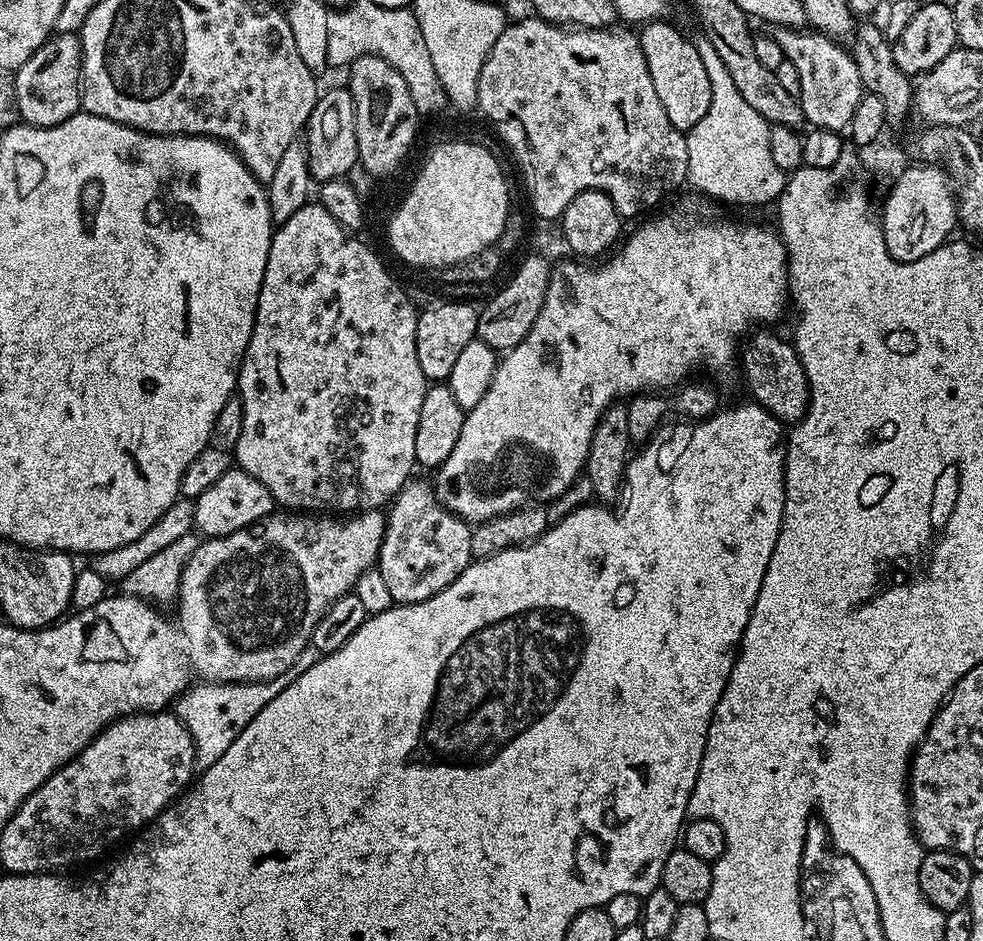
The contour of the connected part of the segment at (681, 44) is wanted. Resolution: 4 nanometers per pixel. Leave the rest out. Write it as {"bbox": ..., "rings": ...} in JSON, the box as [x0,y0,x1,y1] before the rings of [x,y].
{"bbox":[638,18,710,134],"rings":[[[663,18],[645,23],[638,35],[646,66],[650,70],[650,82],[654,82],[654,91],[658,93],[658,102],[662,102],[662,110],[666,110],[666,118],[670,118],[672,125],[687,134],[705,117],[710,107],[710,79],[695,43],[691,39],[688,41],[674,25],[667,22]]]}

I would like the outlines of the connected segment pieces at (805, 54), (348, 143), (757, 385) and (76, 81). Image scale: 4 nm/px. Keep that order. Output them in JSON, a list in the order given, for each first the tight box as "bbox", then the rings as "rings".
[{"bbox":[775,28,865,133],"rings":[[[780,28],[775,33],[778,46],[782,46],[784,51],[785,60],[789,60],[794,70],[798,70],[798,78],[802,81],[798,97],[802,114],[812,128],[825,128],[831,132],[843,133],[850,118],[854,118],[854,110],[865,93],[858,66],[851,51],[845,45],[844,48],[840,45],[843,43],[822,32],[804,31]]]},{"bbox":[302,86,358,181],"rings":[[[347,86],[331,90],[328,94],[317,96],[316,105],[310,114],[302,133],[304,149],[308,155],[308,169],[313,181],[339,180],[347,177],[348,171],[357,167],[358,134],[354,126],[356,103]]]},{"bbox":[738,330,808,426],"rings":[[[772,330],[753,331],[739,353],[738,364],[744,367],[744,380],[752,391],[751,399],[761,404],[775,420],[791,426],[804,419],[808,410],[808,379],[800,365],[796,345],[785,337],[784,340],[775,336]]]},{"bbox":[15,32,82,128],"rings":[[[56,32],[49,36],[41,46],[20,68],[15,69],[16,105],[20,111],[19,119],[33,128],[49,128],[66,122],[71,116],[81,111],[80,67],[82,50],[80,38],[74,32]]]}]

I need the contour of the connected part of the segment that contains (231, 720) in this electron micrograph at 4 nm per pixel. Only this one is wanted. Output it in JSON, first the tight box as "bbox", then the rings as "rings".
{"bbox":[174,646,321,770],"rings":[[[309,646],[302,650],[302,654],[298,654],[290,670],[286,670],[282,676],[273,680],[263,680],[253,684],[193,683],[188,691],[182,693],[175,701],[174,711],[186,726],[194,742],[197,769],[203,770],[214,766],[214,762],[218,762],[218,758],[222,758],[222,754],[230,750],[230,742],[234,742],[234,738],[238,738],[238,734],[242,734],[242,730],[246,730],[246,726],[254,722],[258,710],[262,710],[266,702],[278,698],[278,694],[282,694],[282,690],[286,690],[286,686],[290,686],[294,678],[310,670],[310,666],[314,666],[320,658],[321,652]]]}

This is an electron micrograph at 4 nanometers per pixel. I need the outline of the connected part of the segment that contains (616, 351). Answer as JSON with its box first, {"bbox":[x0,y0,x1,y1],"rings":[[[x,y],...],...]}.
{"bbox":[434,212,789,525],"rings":[[[668,212],[665,216],[642,225],[628,241],[626,240],[619,245],[620,253],[617,256],[609,255],[603,261],[605,264],[601,268],[587,268],[584,265],[587,263],[572,259],[573,261],[568,260],[565,264],[560,264],[557,268],[555,265],[551,269],[546,298],[542,302],[542,310],[530,334],[526,334],[526,338],[522,338],[518,346],[514,346],[499,357],[494,378],[490,382],[490,390],[486,390],[486,395],[482,397],[482,402],[478,402],[478,406],[467,409],[462,422],[462,434],[458,434],[454,451],[435,473],[437,476],[436,480],[434,479],[434,491],[436,499],[448,511],[453,512],[461,520],[467,520],[469,525],[481,524],[484,520],[513,512],[526,504],[557,499],[585,471],[590,442],[594,438],[594,430],[605,408],[609,408],[621,398],[648,394],[653,390],[671,390],[685,383],[693,374],[699,373],[696,372],[699,368],[726,367],[731,360],[733,363],[737,359],[738,345],[753,329],[757,326],[772,326],[772,323],[783,314],[784,307],[789,307],[788,252],[775,227],[763,228],[760,224],[731,224],[728,220],[703,220],[692,212]]]}

